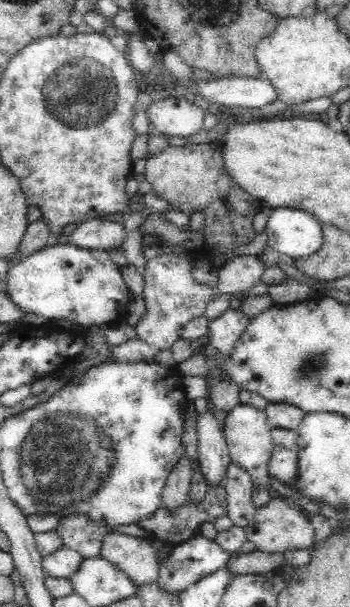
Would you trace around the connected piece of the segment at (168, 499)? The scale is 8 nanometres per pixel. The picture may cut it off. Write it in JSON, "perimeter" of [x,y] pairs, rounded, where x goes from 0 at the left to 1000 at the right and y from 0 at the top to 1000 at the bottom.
{"perimeter":[[[523,750],[480,784],[463,815],[463,835],[503,837],[537,822],[554,764]]]}

